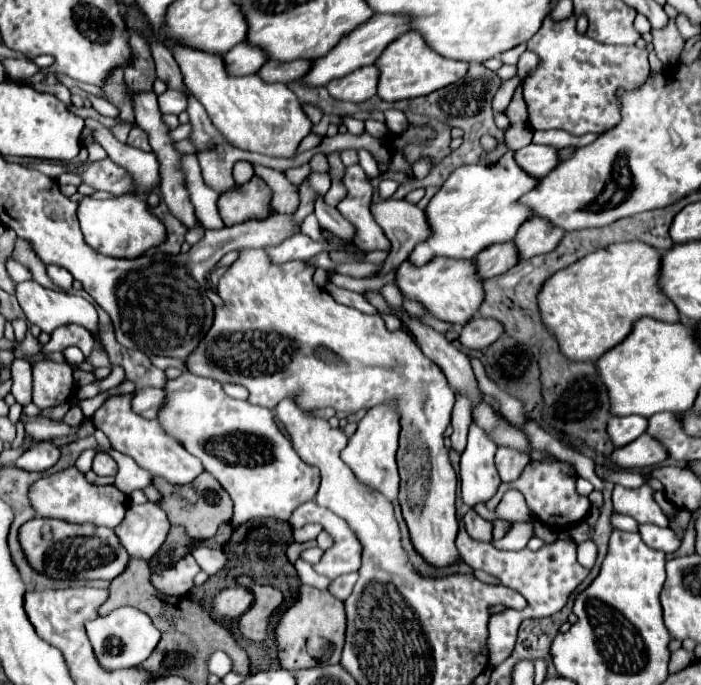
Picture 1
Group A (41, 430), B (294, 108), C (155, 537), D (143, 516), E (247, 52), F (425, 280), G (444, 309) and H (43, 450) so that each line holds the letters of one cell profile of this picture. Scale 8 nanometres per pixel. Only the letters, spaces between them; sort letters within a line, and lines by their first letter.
A
B
C D
E
F G
H

